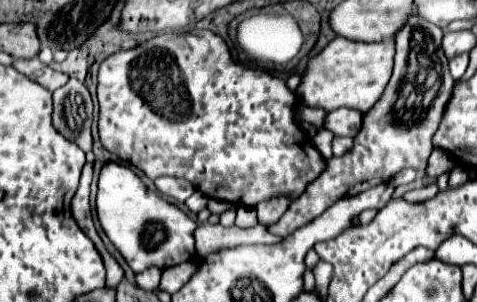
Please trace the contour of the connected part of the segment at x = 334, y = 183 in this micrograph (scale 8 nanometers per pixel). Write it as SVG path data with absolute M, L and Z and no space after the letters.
M413 18L401 32L397 32L397 54L393 76L379 98L379 102L365 114L363 128L355 136L355 146L341 160L329 160L327 170L317 178L295 202L289 204L281 220L269 226L271 234L289 236L297 228L309 224L313 218L321 216L329 206L341 198L357 196L367 188L389 182L403 168L415 168L421 172L433 150L431 138L439 128L445 106L453 90L453 78L449 74L447 58L441 48L443 32L427 20Z

